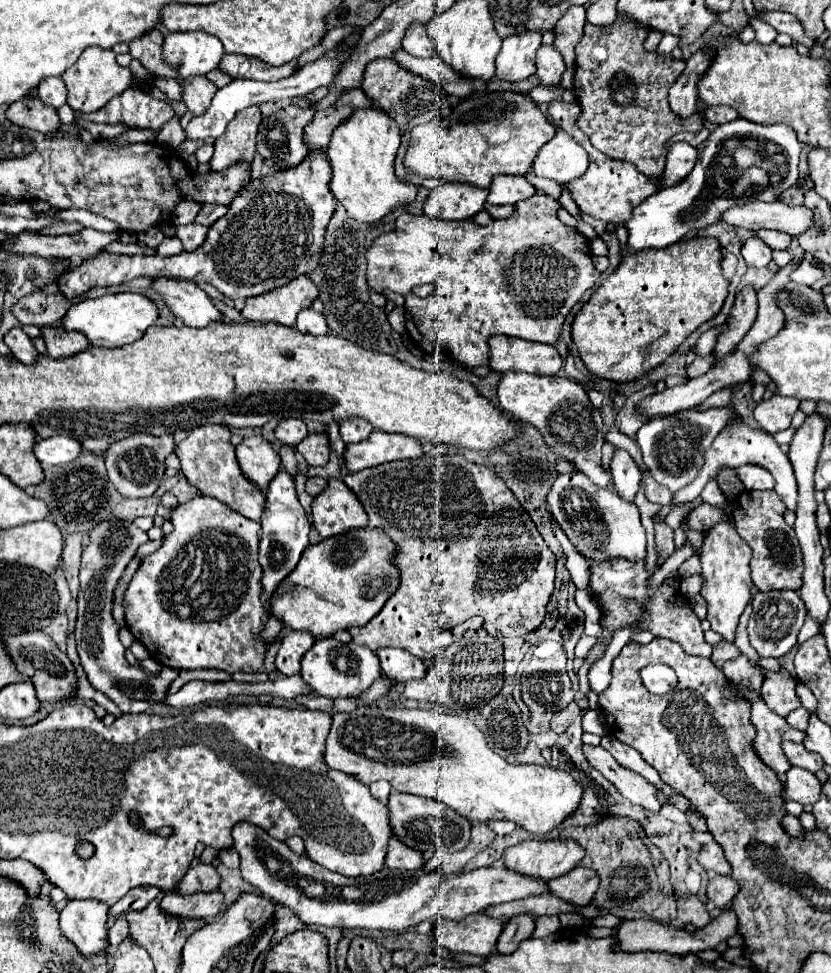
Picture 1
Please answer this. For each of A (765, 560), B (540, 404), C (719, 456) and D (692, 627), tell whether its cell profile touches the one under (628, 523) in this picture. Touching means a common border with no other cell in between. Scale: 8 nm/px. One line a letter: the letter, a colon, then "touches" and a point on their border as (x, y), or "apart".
A: apart
B: touches (592, 480)
C: apart
D: touches (615, 557)

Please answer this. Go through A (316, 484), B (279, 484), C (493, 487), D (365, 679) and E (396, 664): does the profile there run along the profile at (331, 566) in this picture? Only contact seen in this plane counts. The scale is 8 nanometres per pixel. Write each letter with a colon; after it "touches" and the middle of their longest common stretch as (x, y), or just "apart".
A: apart
B: touches (287, 575)
C: touches (396, 565)
D: touches (323, 638)
E: apart

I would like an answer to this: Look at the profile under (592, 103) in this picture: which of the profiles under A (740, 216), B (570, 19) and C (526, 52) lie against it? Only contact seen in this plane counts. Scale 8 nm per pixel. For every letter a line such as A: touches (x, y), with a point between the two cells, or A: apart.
A: apart
B: touches (578, 43)
C: apart

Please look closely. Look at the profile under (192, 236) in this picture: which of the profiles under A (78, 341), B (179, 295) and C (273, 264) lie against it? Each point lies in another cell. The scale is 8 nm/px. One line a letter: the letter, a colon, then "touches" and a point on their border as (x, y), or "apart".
A: apart
B: apart
C: touches (200, 244)

